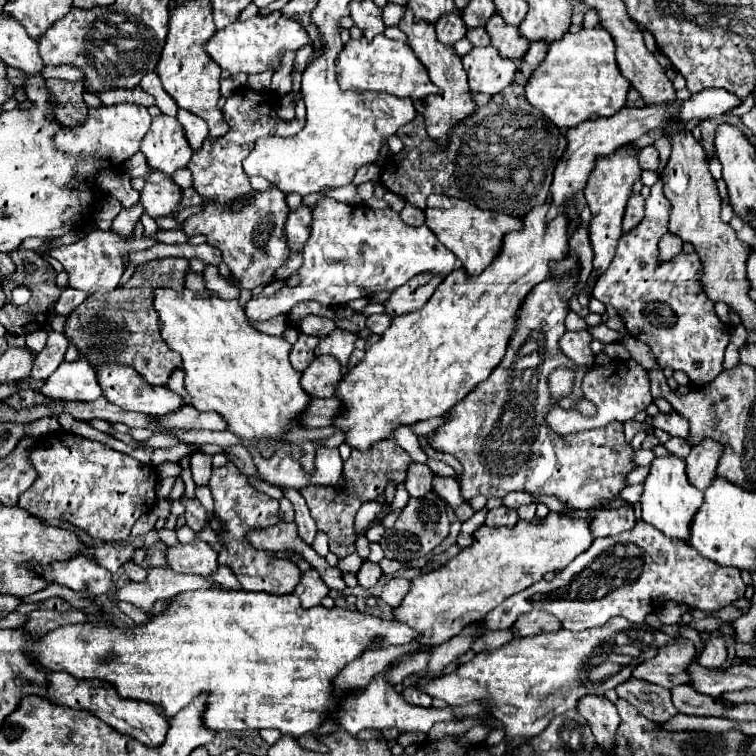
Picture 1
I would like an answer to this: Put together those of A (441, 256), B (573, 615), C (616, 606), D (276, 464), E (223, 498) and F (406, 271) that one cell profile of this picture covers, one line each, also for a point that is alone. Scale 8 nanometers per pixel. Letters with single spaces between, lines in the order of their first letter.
A F
B C
D
E

